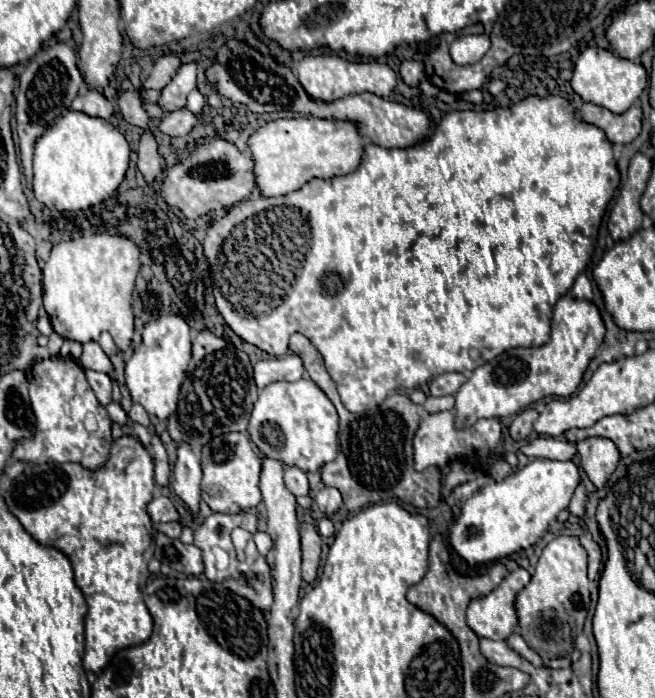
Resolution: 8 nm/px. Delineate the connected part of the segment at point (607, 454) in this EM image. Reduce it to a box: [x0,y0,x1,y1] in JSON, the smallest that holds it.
[577,436,621,488]

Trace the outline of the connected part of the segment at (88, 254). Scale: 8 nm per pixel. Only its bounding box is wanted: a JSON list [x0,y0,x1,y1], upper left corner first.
[43,232,139,350]

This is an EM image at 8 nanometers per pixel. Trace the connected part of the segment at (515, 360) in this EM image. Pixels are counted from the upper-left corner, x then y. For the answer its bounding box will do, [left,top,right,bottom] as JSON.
[455,296,605,428]

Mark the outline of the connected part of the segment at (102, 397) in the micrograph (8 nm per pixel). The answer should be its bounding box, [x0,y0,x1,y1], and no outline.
[85,370,111,406]

